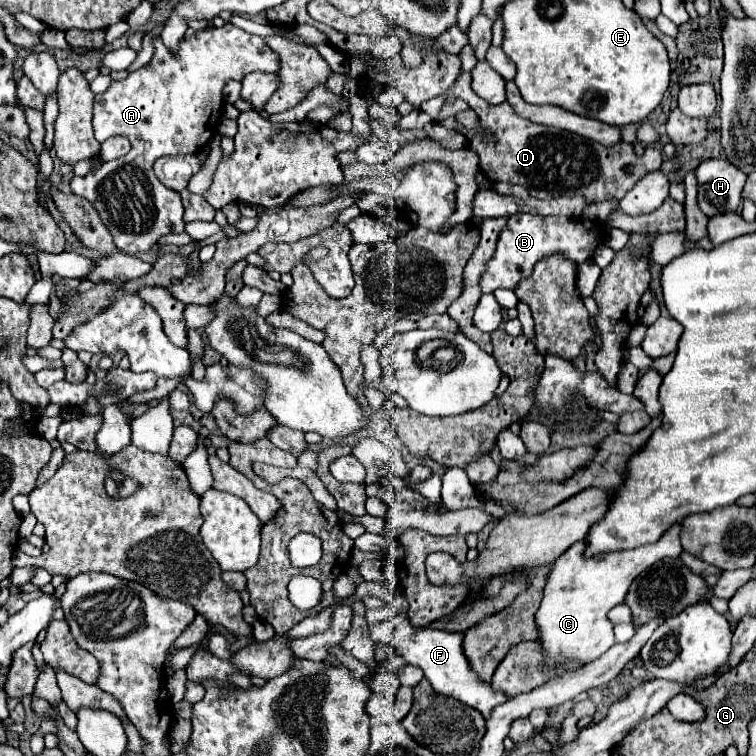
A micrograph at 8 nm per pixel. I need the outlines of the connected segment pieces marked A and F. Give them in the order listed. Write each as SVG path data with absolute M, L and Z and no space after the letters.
M225 24L221 28L203 30L191 38L181 40L181 50L171 54L159 38L155 40L155 54L149 66L131 72L123 80L111 80L109 88L103 94L95 94L92 125L94 136L100 143L116 134L127 136L131 142L129 154L119 160L105 162L99 170L71 180L71 192L89 200L99 214L101 222L113 236L115 246L125 254L145 254L153 246L157 246L159 238L165 234L179 234L185 228L183 222L183 204L181 196L175 190L161 186L153 172L153 162L161 156L179 156L179 154L195 154L197 150L205 148L213 134L217 134L217 124L221 120L223 110L223 84L233 78L241 80L245 74L251 72L275 72L277 70L277 56L267 48L261 36L249 34L233 24Z
M397 614L391 618L391 622L377 622L369 626L369 638L373 642L383 642L395 648L395 652L413 666L419 666L425 672L425 678L431 682L433 690L445 696L453 696L459 702L473 706L479 710L485 718L491 714L491 710L497 704L503 704L507 698L503 694L495 692L489 688L489 684L481 682L477 674L469 668L469 662L463 654L463 636L459 632L445 632L445 630L435 630L435 628L419 628L409 622L405 614Z

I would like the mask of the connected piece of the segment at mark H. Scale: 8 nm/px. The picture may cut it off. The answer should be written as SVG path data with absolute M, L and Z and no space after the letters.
M709 158L697 166L699 180L699 208L703 214L717 216L737 212L741 204L741 190L747 176L731 166L725 158Z

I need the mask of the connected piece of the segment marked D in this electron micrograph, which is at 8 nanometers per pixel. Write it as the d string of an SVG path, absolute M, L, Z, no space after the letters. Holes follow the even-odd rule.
M461 72L459 78L451 88L441 96L437 96L425 102L421 106L423 112L431 114L434 119L438 116L445 96L455 96L465 100L471 110L481 120L479 130L467 130L456 123L455 117L445 117L436 122L447 130L460 132L467 138L467 145L471 150L479 154L479 166L481 170L493 180L493 182L509 182L509 184L521 184L529 190L533 198L559 198L559 196L583 196L589 204L597 204L603 200L621 200L643 174L649 174L657 170L663 162L661 150L647 146L643 156L635 156L633 146L627 142L617 142L613 146L603 146L599 142L581 138L573 132L565 132L553 126L543 126L535 122L527 122L525 118L519 118L509 102L501 104L489 104L483 98L479 98L471 88L472 76L470 72ZM486 130L491 130L497 138L495 144L483 144L483 140L473 138L474 135L484 135Z

